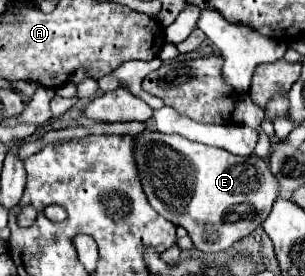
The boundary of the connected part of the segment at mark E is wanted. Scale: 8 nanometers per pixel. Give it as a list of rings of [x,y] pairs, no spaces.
[[[145,131],[143,135],[137,135],[135,159],[137,159],[141,185],[145,189],[151,207],[171,223],[185,227],[193,245],[203,253],[225,251],[235,241],[253,233],[269,217],[271,207],[279,197],[279,183],[265,159],[257,155],[253,155],[253,159],[239,157],[225,149],[195,143],[175,133],[165,135],[159,131]]]

